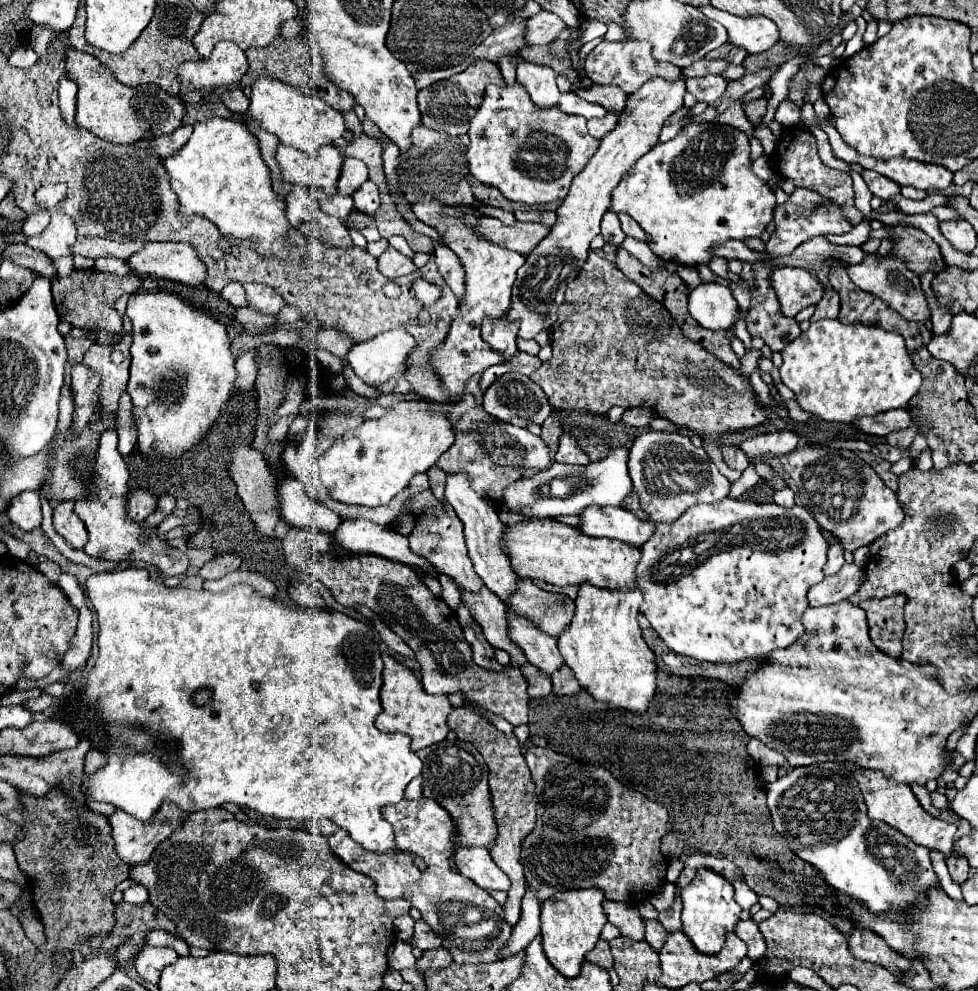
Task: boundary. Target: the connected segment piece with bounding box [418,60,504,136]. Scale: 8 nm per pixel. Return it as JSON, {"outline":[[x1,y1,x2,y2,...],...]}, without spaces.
{"outline":[[478,60,474,66,468,66,464,72,460,72,460,74,448,78,448,80,440,80,440,82,432,84,430,88,420,90,418,92,418,108,420,108,420,114,422,114,422,124,426,128,440,130,440,132,446,132,450,136,466,134,474,112,480,108,484,88,488,84,496,84,496,86,504,84,500,68,492,62]]}

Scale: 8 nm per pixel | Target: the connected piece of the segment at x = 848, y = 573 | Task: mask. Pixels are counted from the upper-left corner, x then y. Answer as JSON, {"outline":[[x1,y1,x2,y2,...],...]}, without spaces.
{"outline":[[852,562,844,564,838,574,824,578,822,582,814,584,808,590,808,594,806,594,808,606,818,608,818,606,842,602,842,600,846,600,846,596,852,596,858,590,860,580,862,580,862,566,856,566]]}

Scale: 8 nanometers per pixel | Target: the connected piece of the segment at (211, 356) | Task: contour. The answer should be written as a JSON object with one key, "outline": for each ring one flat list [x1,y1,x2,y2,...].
{"outline":[[166,292,132,294,126,314,132,322,128,394,132,398,132,412,138,424,138,450,148,456,180,456,194,448,208,434,210,426,220,418,222,408,230,398,236,370,226,326,188,306,178,296]]}

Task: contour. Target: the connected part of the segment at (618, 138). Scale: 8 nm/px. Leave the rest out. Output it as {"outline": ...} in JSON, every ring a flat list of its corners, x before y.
{"outline":[[680,78,674,84,666,84,666,80,650,80,638,92,632,92,628,96,626,108,620,114,620,120,618,120,616,128,600,140,600,148,596,150,596,154,590,158,586,168,572,180,568,196,564,198,562,206,556,210,556,224,550,228,548,236,526,256,524,266,518,270,518,278,516,278,516,284,512,288,512,308,510,308,510,314,508,314,508,322,520,324,518,326,520,338,530,340,540,330,548,330,548,328,554,326,558,306,564,302,566,286,568,286,568,282,574,280,574,276,578,276,582,264,586,262,588,252,590,252,590,240,600,234,600,220,602,220,602,216,604,216,604,212,610,204,610,192,618,186,618,180,620,180,622,172,626,172,626,168,630,168,630,164,634,164,634,160,638,160,638,156,644,156,650,148,654,148,654,144,658,142,658,132,662,130,664,120,682,106,684,94,686,94,686,88,684,88,682,78]]}

